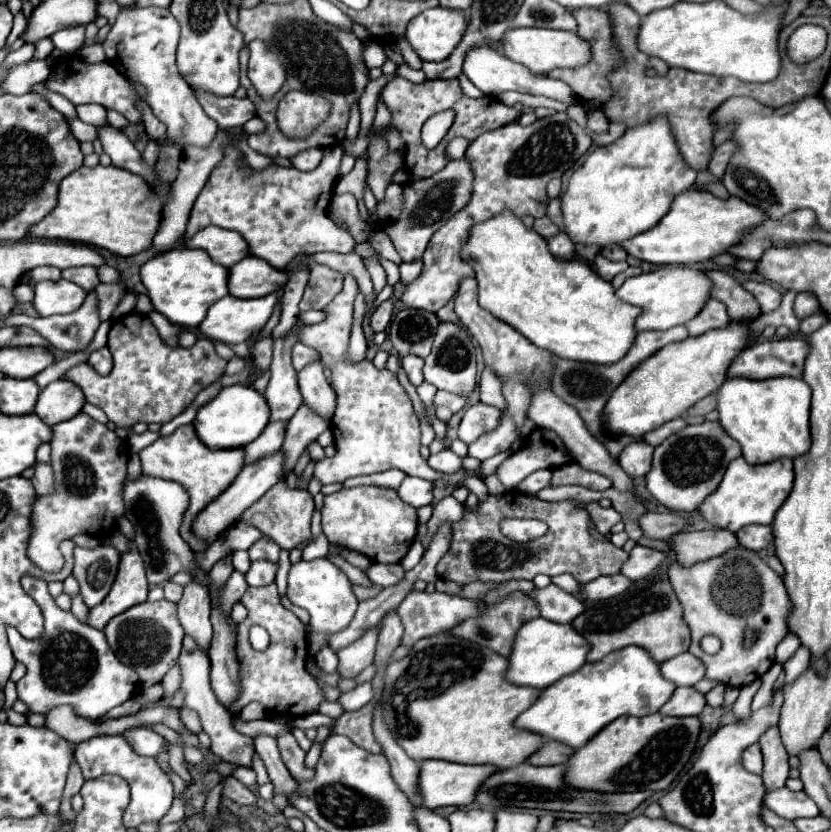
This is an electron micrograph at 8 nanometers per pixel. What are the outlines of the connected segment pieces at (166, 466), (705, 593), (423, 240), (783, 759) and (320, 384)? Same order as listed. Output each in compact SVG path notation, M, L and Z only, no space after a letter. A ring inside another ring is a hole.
M185 424L181 428L177 428L171 436L159 438L157 442L153 442L151 446L147 446L145 450L139 452L141 456L141 468L145 472L145 476L155 476L155 478L163 478L163 480L177 480L179 484L183 484L183 488L189 492L191 496L191 504L185 512L183 518L183 526L181 526L181 536L183 540L193 548L193 552L205 552L205 548L209 546L207 542L203 542L201 538L197 538L191 530L191 524L195 520L195 516L209 504L213 502L221 492L225 492L225 488L231 486L231 482L237 478L237 474L243 468L243 460L245 460L245 450L243 448L229 448L229 450L209 450L195 434L193 424Z
M735 546L721 556L689 568L671 562L669 578L683 604L685 622L691 628L689 652L705 662L705 678L727 686L739 686L739 678L759 678L773 666L775 648L787 636L785 620L791 604L781 576L773 572L757 552ZM745 630L755 632L755 642L749 648L745 648ZM707 634L721 640L721 650L717 654L705 654L699 648L701 638Z
M467 158L449 162L437 176L411 182L405 186L405 208L399 220L385 226L387 236L395 244L402 262L412 262L422 258L431 236L461 208L467 206L473 194L473 170Z
M771 726L763 732L761 740L761 752L763 752L763 784L765 788L783 788L785 780L789 778L789 754L781 742L779 728Z
M315 360L313 364L307 364L299 372L299 388L301 388L303 400L313 410L317 410L327 420L333 418L333 408L335 408L337 398L335 398L335 392L331 390L331 386L329 386L329 382L325 380L323 364L319 360Z

